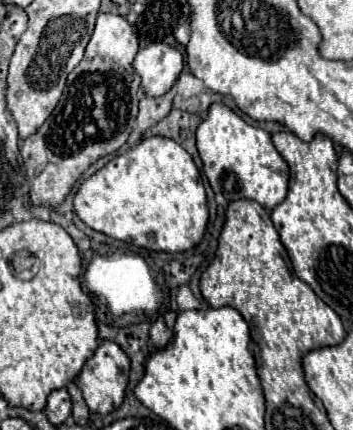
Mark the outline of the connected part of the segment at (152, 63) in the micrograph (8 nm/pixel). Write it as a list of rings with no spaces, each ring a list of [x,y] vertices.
[[[149,45],[133,59],[133,69],[141,77],[141,89],[149,97],[167,93],[183,67],[185,59],[181,51],[169,45]]]

